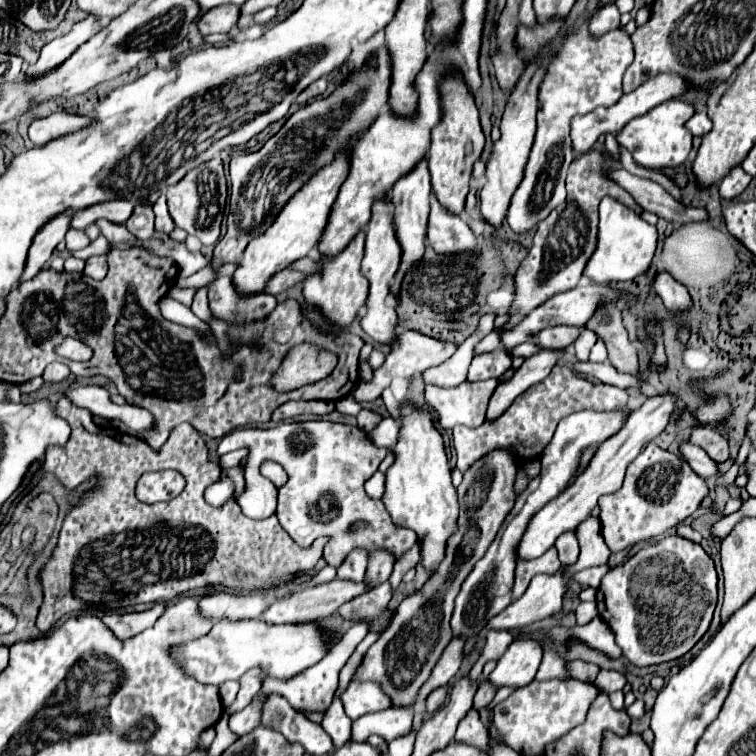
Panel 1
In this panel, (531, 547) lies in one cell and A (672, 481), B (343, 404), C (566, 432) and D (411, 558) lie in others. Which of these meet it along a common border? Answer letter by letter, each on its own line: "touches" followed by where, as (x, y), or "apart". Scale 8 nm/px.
A: touches (624, 474)
B: apart
C: touches (531, 518)
D: apart

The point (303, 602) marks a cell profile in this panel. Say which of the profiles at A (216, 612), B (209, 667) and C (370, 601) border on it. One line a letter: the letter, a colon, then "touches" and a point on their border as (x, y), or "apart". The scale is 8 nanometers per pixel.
A: touches (265, 610)
B: touches (286, 623)
C: touches (354, 597)

